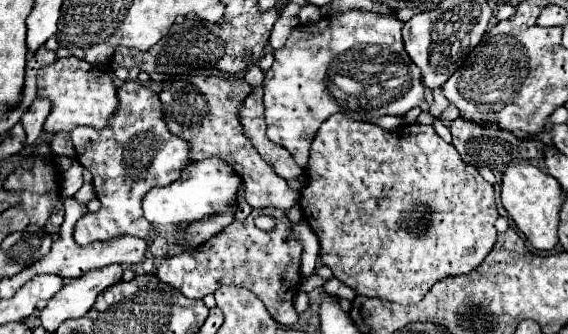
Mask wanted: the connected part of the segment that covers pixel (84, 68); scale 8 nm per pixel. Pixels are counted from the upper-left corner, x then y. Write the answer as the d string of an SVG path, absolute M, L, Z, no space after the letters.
M78 57L58 59L56 63L38 69L36 77L38 77L38 97L48 99L52 103L50 115L44 121L44 129L50 133L72 131L74 127L102 129L108 125L108 119L118 109L120 101L112 77Z

